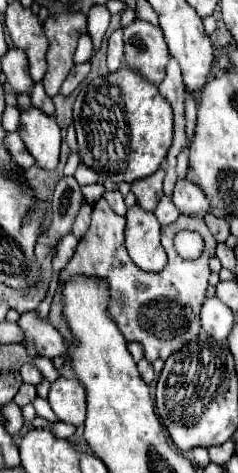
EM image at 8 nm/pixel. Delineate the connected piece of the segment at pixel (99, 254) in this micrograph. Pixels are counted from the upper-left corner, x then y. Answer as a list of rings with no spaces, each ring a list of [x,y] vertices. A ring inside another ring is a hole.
[[[99,200],[91,214],[91,224],[85,236],[79,240],[77,250],[69,264],[61,270],[63,280],[71,280],[71,276],[91,276],[103,278],[109,288],[111,298],[111,318],[119,322],[119,330],[127,342],[141,342],[145,348],[145,360],[153,362],[157,358],[167,360],[173,352],[177,352],[185,340],[195,340],[199,336],[199,310],[205,300],[209,270],[209,256],[215,254],[215,238],[205,226],[201,218],[179,216],[175,224],[161,228],[161,246],[167,254],[167,266],[159,272],[143,272],[135,268],[133,260],[125,248],[125,216],[119,216],[111,210],[107,200]],[[181,230],[191,230],[201,234],[203,252],[195,260],[185,260],[177,254],[173,238]]]

